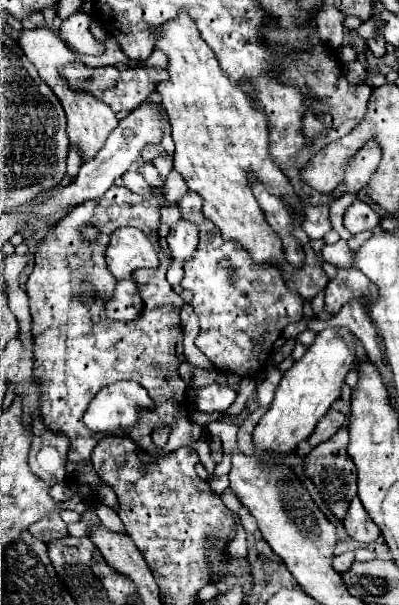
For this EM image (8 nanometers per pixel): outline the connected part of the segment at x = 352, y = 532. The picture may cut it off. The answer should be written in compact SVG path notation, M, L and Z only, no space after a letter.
M353 497L347 515L343 519L343 525L347 529L347 535L361 543L371 543L381 535L379 527L371 521L371 517L367 517L367 511L363 509L359 497Z

